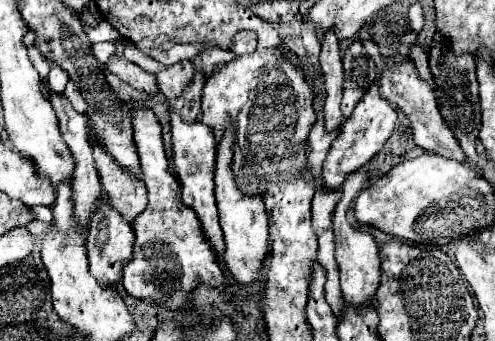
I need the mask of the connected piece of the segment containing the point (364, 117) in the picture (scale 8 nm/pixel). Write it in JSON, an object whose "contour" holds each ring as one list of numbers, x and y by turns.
{"contour":[[373,84,365,92,365,96,359,100,359,104,353,110,353,114,341,126,341,134,333,142,333,146,329,150,329,156,325,158,325,164,323,164,325,186,327,188,337,188,337,186,343,184,343,180,345,180,347,174,363,168,363,164,367,164,383,148,385,140,393,134,395,122,397,122,395,108,379,94,379,86]]}

